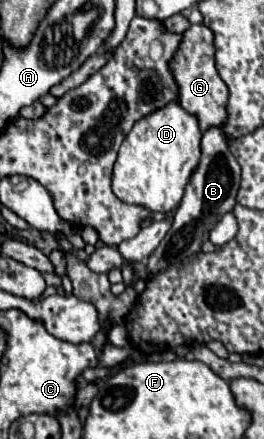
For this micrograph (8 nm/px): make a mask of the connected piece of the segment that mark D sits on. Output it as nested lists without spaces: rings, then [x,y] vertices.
[[[177,102],[141,118],[121,144],[113,170],[113,192],[119,200],[143,206],[149,212],[169,214],[181,202],[185,184],[201,158],[201,130],[195,116],[187,114]]]

